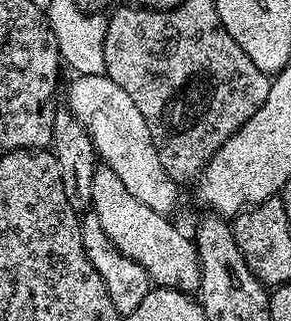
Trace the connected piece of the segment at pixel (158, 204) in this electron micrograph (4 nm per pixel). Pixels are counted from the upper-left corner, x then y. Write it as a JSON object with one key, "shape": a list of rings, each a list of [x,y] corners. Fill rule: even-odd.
{"shape":[[[106,73],[97,76],[80,74],[74,80],[76,82],[67,90],[66,105],[71,115],[86,128],[102,165],[113,168],[113,172],[121,176],[121,184],[129,196],[137,196],[137,200],[153,208],[153,212],[174,215],[180,187],[161,165],[153,136],[149,136],[149,124],[145,124],[145,116],[141,116],[137,104],[133,104],[133,96],[129,96],[121,84],[113,84]]]}

